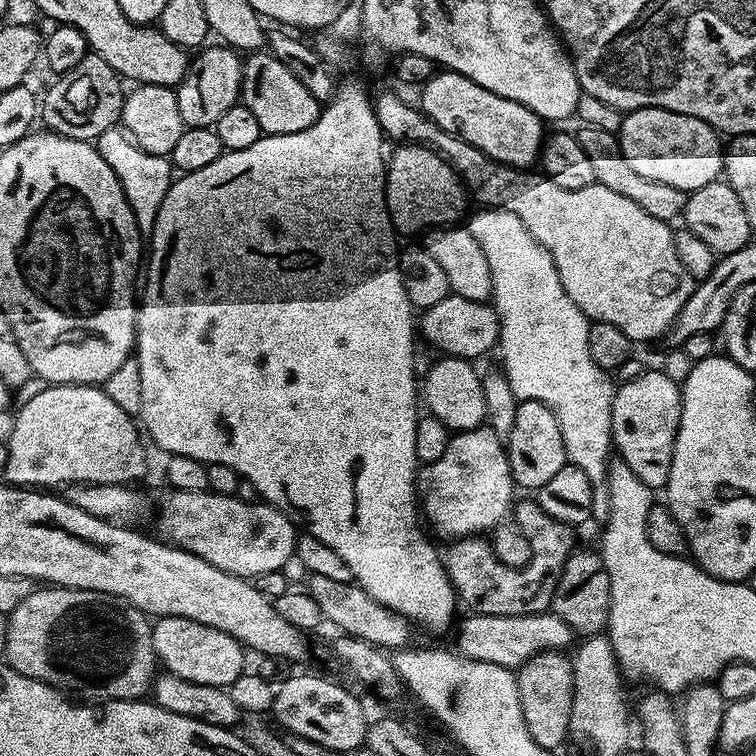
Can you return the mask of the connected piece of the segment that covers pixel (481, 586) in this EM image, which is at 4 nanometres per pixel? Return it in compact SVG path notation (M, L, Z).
M528 498L515 505L514 516L516 512L516 524L519 535L525 536L530 542L530 550L532 556L528 559L528 565L524 568L511 568L500 563L500 559L496 557L495 547L491 543L488 544L479 535L473 534L467 538L456 538L451 541L452 544L448 548L448 553L443 553L444 569L448 572L448 581L452 584L452 588L456 591L459 603L468 607L469 613L477 616L521 616L522 614L538 614L551 609L552 595L556 589L557 582L560 581L560 575L564 573L564 563L568 561L568 557L574 551L572 545L573 529L569 525L558 522L554 518L550 518L550 514L546 514L540 509L540 505L535 499Z

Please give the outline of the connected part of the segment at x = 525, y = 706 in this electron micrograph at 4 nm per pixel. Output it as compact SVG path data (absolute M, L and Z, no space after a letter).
M560 650L539 652L529 658L516 672L516 685L522 706L522 718L526 722L526 730L530 730L530 738L538 742L538 746L555 750L560 743L567 741L572 708L572 661Z

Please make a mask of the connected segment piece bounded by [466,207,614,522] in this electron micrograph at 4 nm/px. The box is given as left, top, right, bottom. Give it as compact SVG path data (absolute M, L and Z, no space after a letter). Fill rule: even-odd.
M489 208L476 210L472 221L467 221L467 228L478 246L486 253L486 262L490 262L492 275L492 300L496 315L500 317L500 339L498 353L504 359L502 371L510 382L510 390L514 390L517 401L533 400L541 403L553 412L565 443L565 456L569 464L578 466L586 478L590 480L592 517L603 522L609 516L608 465L612 456L612 397L614 380L590 358L590 342L588 341L587 316L572 299L562 290L562 282L558 278L558 270L554 266L554 258L542 247L522 226L522 218L510 214L505 208Z

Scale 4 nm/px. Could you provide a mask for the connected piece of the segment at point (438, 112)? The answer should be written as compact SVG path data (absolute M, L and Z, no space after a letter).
M451 70L437 71L422 90L424 93L418 104L424 115L451 136L459 136L470 146L482 150L482 154L509 168L528 170L537 163L546 139L545 125L526 106L510 98L502 98Z

